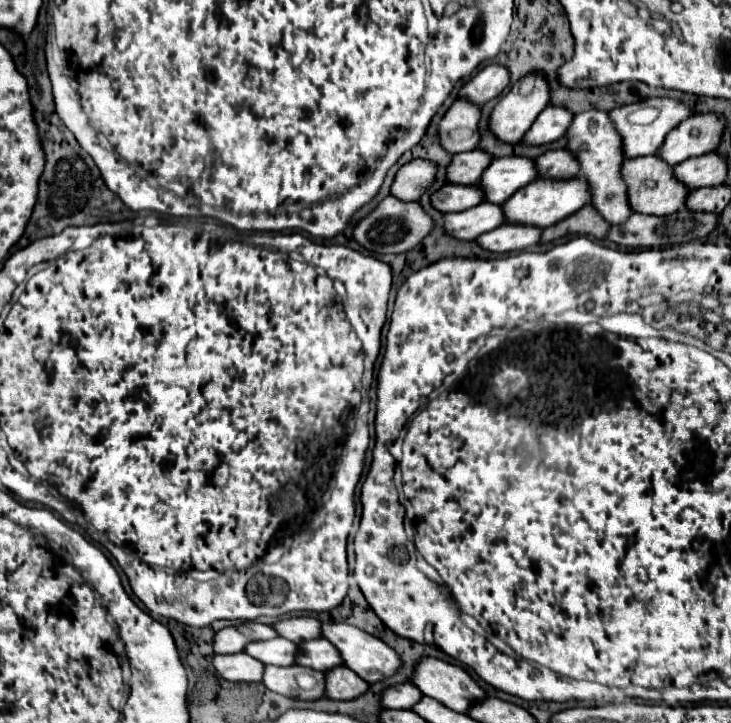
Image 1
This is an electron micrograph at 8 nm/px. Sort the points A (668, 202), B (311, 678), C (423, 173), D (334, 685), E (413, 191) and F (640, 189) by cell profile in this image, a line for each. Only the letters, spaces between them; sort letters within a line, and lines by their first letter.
A F
B
C E
D

